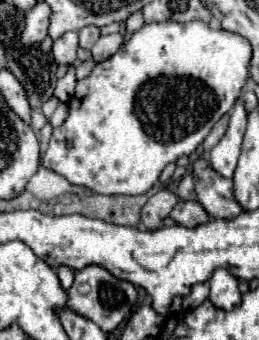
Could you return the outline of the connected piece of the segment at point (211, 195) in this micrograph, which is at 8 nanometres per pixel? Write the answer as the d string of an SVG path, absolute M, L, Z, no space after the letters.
M198 159L194 163L192 175L196 179L198 201L208 211L210 217L234 219L242 213L242 207L234 197L232 179L224 179L220 175L216 175L216 171L212 171L204 159Z

